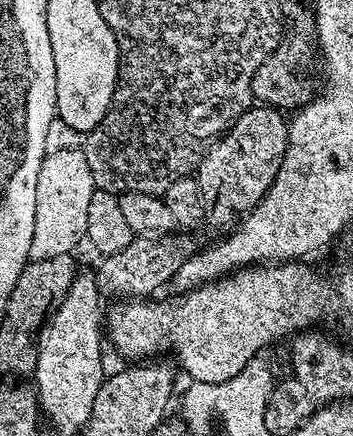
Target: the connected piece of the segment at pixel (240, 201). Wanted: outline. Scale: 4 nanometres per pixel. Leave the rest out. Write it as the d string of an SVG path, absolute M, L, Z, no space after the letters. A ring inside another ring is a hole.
M252 107L203 154L197 180L208 226L223 230L234 226L267 194L287 150L288 124L288 118L278 109Z

